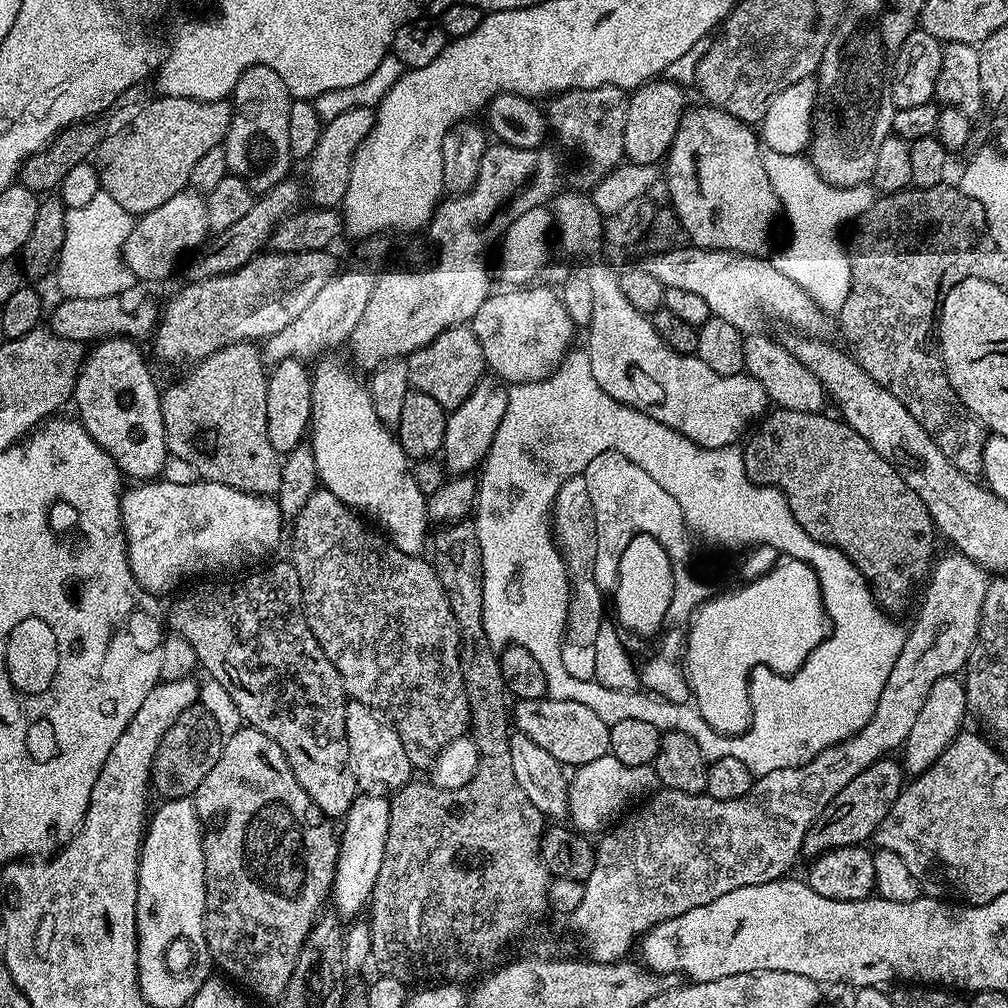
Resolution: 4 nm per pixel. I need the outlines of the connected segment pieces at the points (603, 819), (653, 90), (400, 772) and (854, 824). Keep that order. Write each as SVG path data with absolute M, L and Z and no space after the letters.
M610 754L594 758L594 762L581 764L573 772L576 773L571 773L568 781L568 816L570 821L572 820L571 827L580 834L603 833L631 800L638 799L644 791L648 791L648 794L655 793L661 787L660 779L652 764L625 766Z
M663 78L640 85L629 95L626 106L626 130L622 130L624 160L629 164L659 165L665 159L676 137L680 117L686 111L685 89Z
M349 699L346 710L346 738L350 768L354 772L357 787L367 795L385 795L395 792L411 781L414 769L409 755L402 746L402 738L385 722L380 713L366 707L362 702Z
M881 758L871 764L866 771L858 774L848 785L842 789L834 799L828 803L828 808L810 826L804 839L803 855L815 858L832 848L845 848L846 846L860 846L875 837L878 826L886 814L890 814L890 806L898 798L900 789L906 783L906 773L899 759Z

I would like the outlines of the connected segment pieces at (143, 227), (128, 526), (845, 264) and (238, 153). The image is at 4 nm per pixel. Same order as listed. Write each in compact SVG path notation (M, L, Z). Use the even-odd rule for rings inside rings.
M185 190L133 223L130 238L126 238L124 243L123 257L124 265L134 273L137 281L166 279L175 270L180 256L186 255L191 248L199 249L205 243L204 235L208 236L210 229L204 201L201 193Z
M162 478L157 479L155 482L140 482L137 483L135 486L136 488L132 488L123 493L120 497L120 509L122 510L122 522L124 523L124 537L126 538L126 546L128 547L128 561L130 562L130 570L134 574L134 578L138 578L138 582L143 586L143 588L146 589L146 591L153 593L153 594L161 594L160 592L172 592L175 593L177 589L176 587L179 586L180 583L183 582L183 580L188 580L191 578L191 576L204 576L207 574L207 572L232 572L235 570L235 568L244 568L247 569L249 566L247 564L252 564L255 562L255 560L260 560L263 558L263 556L268 555L280 542L280 538L282 536L282 523L284 523L284 517L281 514L280 505L271 497L266 496L255 496L253 492L243 492L242 490L238 490L237 488L231 488L230 486L222 486L218 482L210 482L209 480L202 480L202 479L196 479L195 482L192 484L187 484L186 486L177 486L174 482L166 482Z
M765 151L762 163L766 174L770 178L770 186L776 192L780 200L783 215L788 215L788 224L792 227L792 237L788 245L771 257L770 263L778 270L778 274L784 274L790 278L813 302L825 313L839 313L842 302L846 302L846 294L850 288L850 262L848 261L848 250L843 239L839 240L840 227L844 223L855 221L865 210L872 205L874 189L871 183L859 184L853 188L839 188L830 182L826 182L812 169L812 161L807 155L791 156L790 154L778 154L777 152Z
M255 64L240 75L230 97L234 115L222 145L228 171L242 178L253 193L263 194L283 180L294 167L290 154L290 106L293 98L286 90L286 82L270 70L270 66Z

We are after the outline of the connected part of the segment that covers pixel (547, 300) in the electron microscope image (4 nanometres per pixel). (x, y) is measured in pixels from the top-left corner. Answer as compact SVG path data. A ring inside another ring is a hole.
M536 286L521 287L520 296L488 295L470 321L491 375L509 385L529 384L546 378L563 364L573 347L574 329L570 314L566 314L566 306L560 301L559 291L532 287Z

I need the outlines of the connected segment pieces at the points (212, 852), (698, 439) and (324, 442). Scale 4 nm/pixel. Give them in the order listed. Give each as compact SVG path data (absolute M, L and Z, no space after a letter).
M242 726L233 736L224 740L224 748L220 751L214 770L210 770L206 778L202 778L202 786L198 786L198 790L194 793L194 803L200 826L204 829L204 885L206 886L204 937L208 943L208 952L212 956L215 967L217 969L220 967L225 972L221 973L231 978L237 985L245 984L249 988L247 991L253 997L261 996L264 1000L279 1001L290 982L290 976L294 974L294 966L298 963L298 956L310 930L316 925L321 915L320 907L324 903L327 905L332 895L336 860L340 856L337 829L332 829L333 821L325 816L323 810L312 801L310 794L302 790L298 778L294 778L294 770L290 770L290 762L286 754L282 754L282 746L278 746L274 738L266 738L266 734L262 734L257 728L251 726Z
M604 262L594 263L586 271L585 279L593 291L593 317L586 329L588 345L586 351L590 358L590 370L598 381L598 386L620 404L630 405L640 412L647 413L655 421L670 426L682 433L701 448L725 448L737 443L744 430L763 417L768 408L768 399L762 386L747 373L720 375L710 369L699 356L678 354L658 337L651 319L634 309L622 293L619 273Z
M328 354L317 359L311 369L310 447L314 454L316 479L323 488L330 490L330 494L334 494L334 498L338 498L348 508L363 514L369 521L377 520L381 524L379 527L386 533L387 539L395 544L398 550L402 550L402 554L419 556L425 551L423 548L426 548L430 540L427 499L422 494L422 490L418 490L418 482L414 482L409 458L402 450L393 429L381 422L378 414L374 414L374 406L372 399L368 397L367 387L361 381L359 384L352 377L353 369L347 363L344 365L342 361L335 360L334 357L335 355Z

